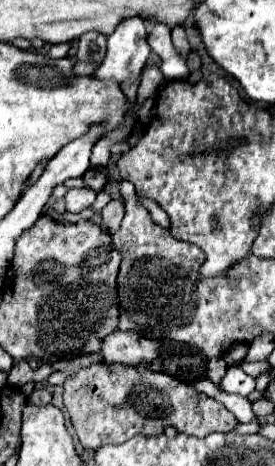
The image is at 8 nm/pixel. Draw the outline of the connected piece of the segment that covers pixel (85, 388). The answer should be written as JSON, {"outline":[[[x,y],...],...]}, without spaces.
{"outline":[[[90,364],[88,368],[78,370],[76,374],[68,376],[64,380],[64,406],[70,414],[72,426],[82,442],[84,448],[88,450],[98,450],[104,444],[118,444],[126,442],[134,434],[160,434],[164,432],[166,426],[174,426],[182,434],[194,434],[194,436],[206,436],[210,432],[230,432],[234,430],[240,422],[238,418],[222,404],[216,402],[214,398],[194,390],[190,384],[166,374],[166,372],[156,372],[148,368],[146,372],[138,372],[136,366],[124,366],[124,364]]]}

